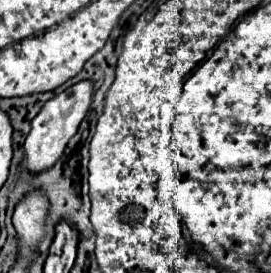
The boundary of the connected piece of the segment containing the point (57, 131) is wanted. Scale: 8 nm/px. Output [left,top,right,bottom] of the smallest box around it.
[26,80,94,172]

